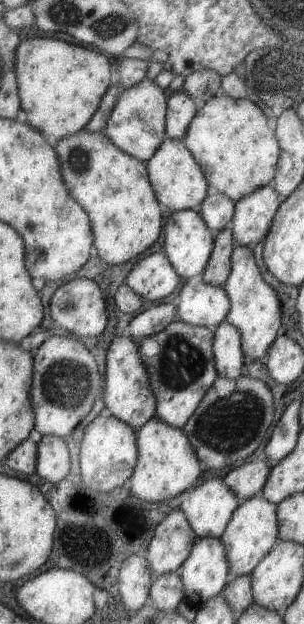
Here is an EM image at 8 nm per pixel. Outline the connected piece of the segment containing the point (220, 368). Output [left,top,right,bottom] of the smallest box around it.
[212,320,243,379]

